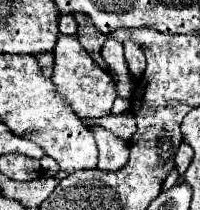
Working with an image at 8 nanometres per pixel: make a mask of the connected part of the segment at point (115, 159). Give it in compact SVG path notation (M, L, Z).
M88 124L88 128L92 130L96 144L98 144L98 152L100 152L98 168L100 170L112 170L112 172L120 170L128 162L128 142L112 136L102 126Z

